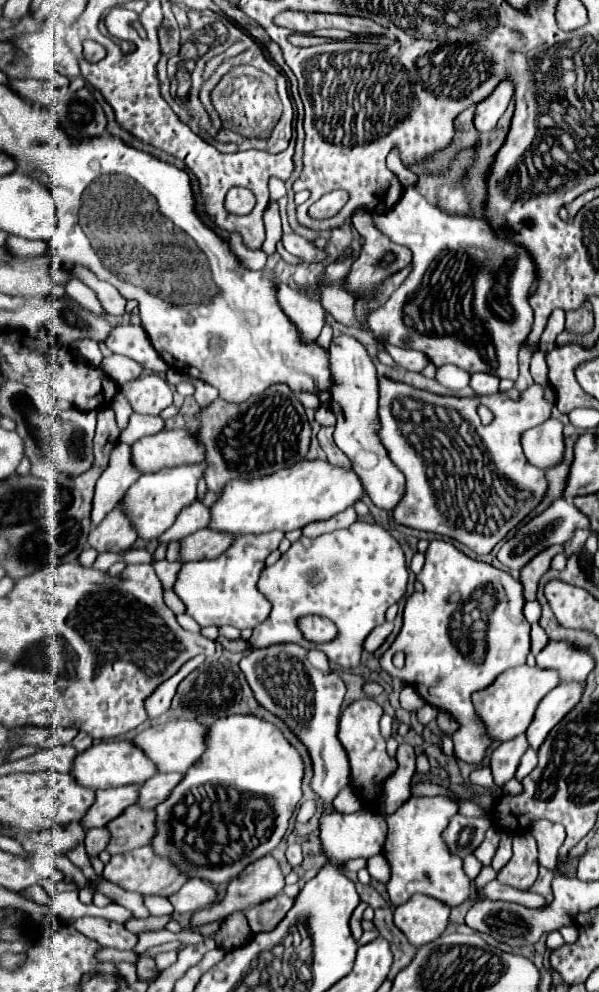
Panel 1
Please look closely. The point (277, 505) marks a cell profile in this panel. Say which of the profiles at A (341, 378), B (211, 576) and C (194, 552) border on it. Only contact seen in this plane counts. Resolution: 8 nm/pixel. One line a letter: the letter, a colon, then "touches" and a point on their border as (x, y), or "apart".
A: touches (359, 479)
B: touches (261, 533)
C: touches (220, 532)

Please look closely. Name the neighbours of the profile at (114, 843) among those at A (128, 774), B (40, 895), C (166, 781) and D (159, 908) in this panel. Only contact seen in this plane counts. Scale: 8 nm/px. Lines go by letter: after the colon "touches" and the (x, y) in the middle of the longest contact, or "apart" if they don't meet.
A: apart
B: apart
C: touches (143, 808)
D: apart

